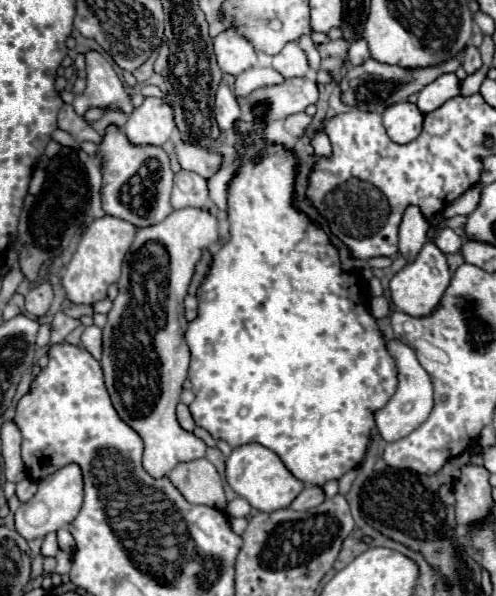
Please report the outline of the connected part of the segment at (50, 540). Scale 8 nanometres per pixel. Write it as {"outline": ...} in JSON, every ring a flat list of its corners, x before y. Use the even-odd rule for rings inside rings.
{"outline":[[49,533,45,535,45,541,43,541,43,547,41,547,41,555,43,557,49,557,49,555,55,555,57,549,57,535,55,533]]}

